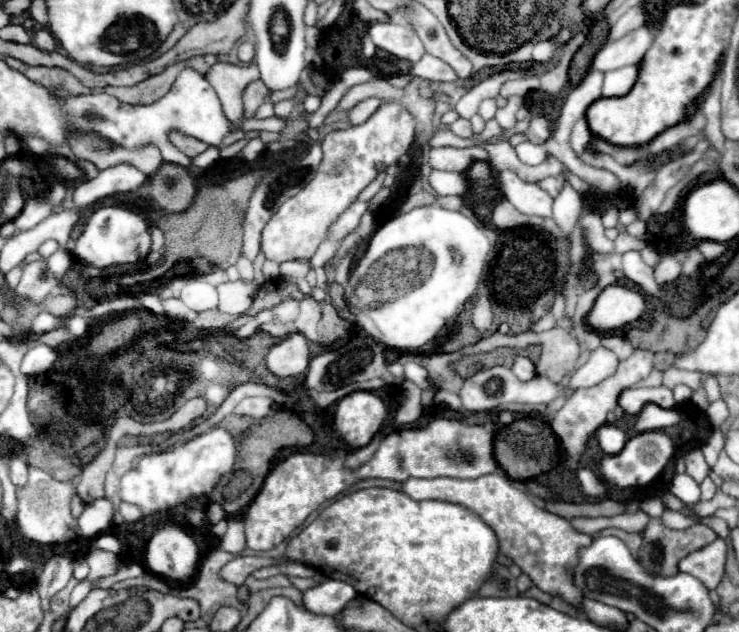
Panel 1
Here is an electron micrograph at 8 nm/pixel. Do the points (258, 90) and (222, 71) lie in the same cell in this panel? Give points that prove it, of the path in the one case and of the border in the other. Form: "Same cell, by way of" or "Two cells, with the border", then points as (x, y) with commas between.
Two cells, with the border (254, 117), (246, 117), (244, 113), (244, 104), (242, 101), (242, 97), (245, 88), (247, 88), (247, 86), (251, 82), (260, 79)

